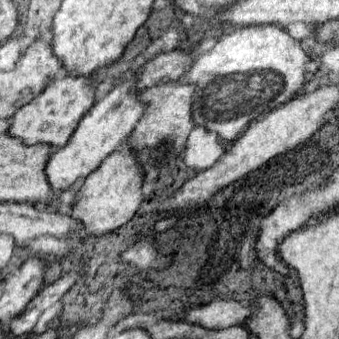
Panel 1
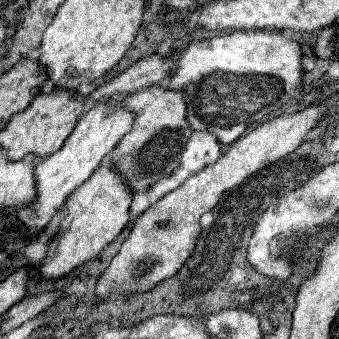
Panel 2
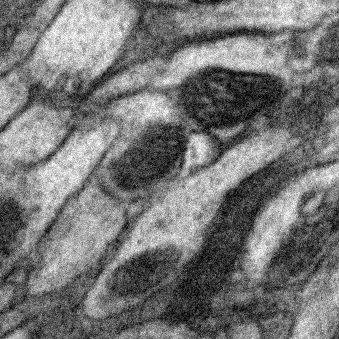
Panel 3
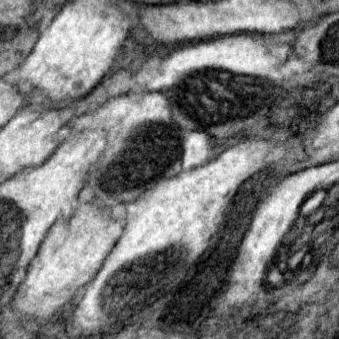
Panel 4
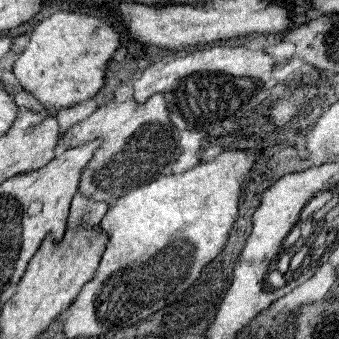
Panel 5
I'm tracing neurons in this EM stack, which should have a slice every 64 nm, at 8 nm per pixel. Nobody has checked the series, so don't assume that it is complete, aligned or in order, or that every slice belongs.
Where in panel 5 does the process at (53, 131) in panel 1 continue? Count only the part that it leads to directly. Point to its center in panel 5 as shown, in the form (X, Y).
(31, 144)

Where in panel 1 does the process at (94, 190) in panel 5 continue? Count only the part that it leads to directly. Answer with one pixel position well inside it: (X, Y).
(160, 138)

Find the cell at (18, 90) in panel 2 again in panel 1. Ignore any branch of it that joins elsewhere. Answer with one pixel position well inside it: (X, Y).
(3, 93)

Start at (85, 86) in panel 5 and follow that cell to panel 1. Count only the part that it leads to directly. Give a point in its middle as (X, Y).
(96, 20)

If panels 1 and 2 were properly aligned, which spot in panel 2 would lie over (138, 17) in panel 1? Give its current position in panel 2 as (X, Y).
(138, 19)

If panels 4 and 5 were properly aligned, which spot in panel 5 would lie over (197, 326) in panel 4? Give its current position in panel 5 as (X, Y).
(203, 327)

